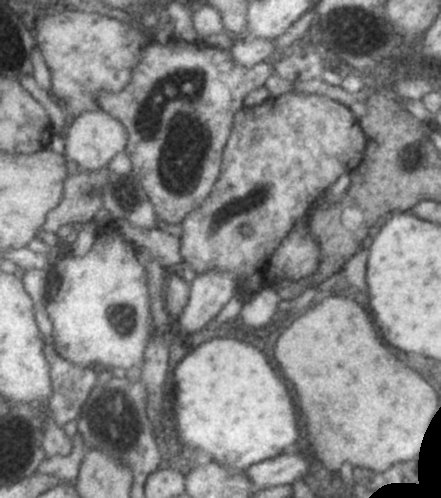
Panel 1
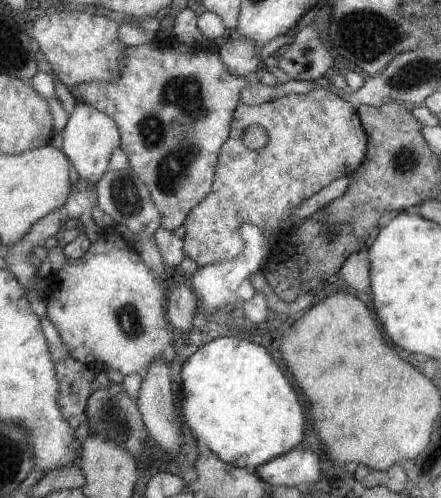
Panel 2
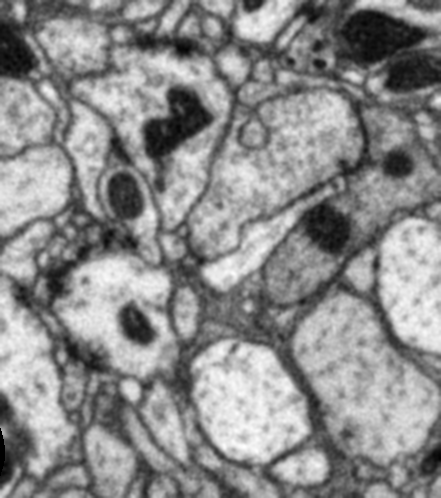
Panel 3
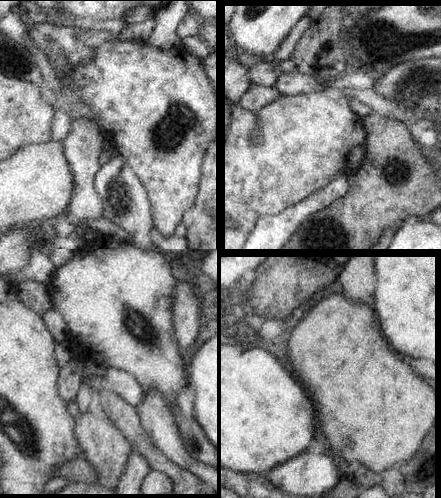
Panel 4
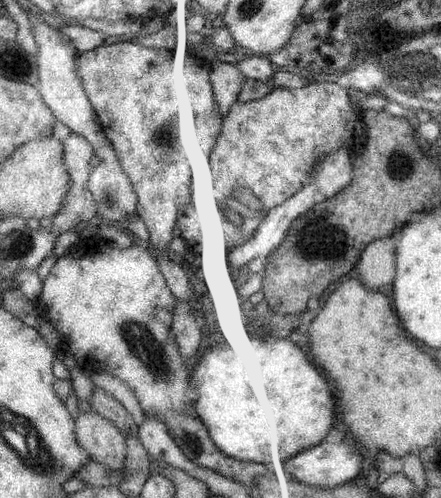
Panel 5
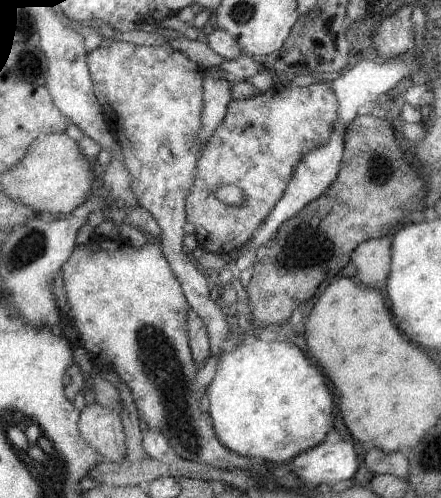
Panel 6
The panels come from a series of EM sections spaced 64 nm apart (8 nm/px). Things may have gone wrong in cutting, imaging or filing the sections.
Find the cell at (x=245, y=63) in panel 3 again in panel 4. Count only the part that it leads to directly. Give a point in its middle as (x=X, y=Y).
(x=233, y=78)

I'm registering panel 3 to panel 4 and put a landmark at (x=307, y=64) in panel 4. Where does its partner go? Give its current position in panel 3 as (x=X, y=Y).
(x=303, y=59)

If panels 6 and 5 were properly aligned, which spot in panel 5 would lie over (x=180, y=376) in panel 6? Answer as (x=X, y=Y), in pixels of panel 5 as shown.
(x=173, y=377)

